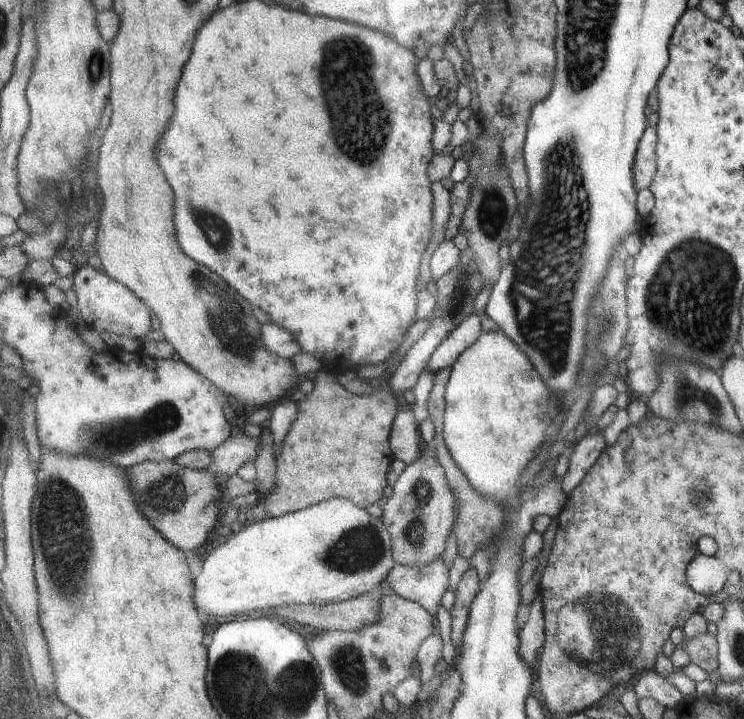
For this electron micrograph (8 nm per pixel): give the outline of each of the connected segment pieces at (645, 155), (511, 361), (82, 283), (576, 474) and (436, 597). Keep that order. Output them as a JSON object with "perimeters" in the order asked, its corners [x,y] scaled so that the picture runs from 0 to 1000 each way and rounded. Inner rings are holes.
{"perimeters":[[[[871,174],[853,217],[853,261],[856,267],[874,263],[883,243],[884,177]]],[[[673,458],[648,460],[644,473],[617,495],[608,509],[608,520],[599,537],[595,606],[612,645],[641,684],[663,693],[677,705],[700,684],[700,659],[724,631],[724,623],[733,615],[733,604],[738,598],[735,595],[746,584],[741,549],[739,540],[727,529],[727,520],[714,499]]],[[[78,355],[71,356],[67,364],[74,370],[79,385],[99,381],[98,402],[103,410],[103,428],[118,453],[132,462],[152,462],[180,471],[190,471],[198,462],[204,460],[202,428],[175,401],[122,370],[112,370],[102,376],[97,363],[87,363]]],[[[794,604],[794,606],[784,608],[772,623],[770,631],[766,634],[763,654],[754,668],[759,687],[765,690],[770,684],[770,679],[776,679],[784,665],[789,662],[789,656],[794,654],[794,648],[805,640],[805,634],[813,626],[813,612],[808,615],[806,604]]],[[[590,773],[585,782],[571,787],[532,786],[511,819],[515,812],[523,812],[531,828],[550,840],[567,843],[575,855],[586,855],[593,832],[603,821],[603,804],[603,784],[595,779],[595,773]]]]}

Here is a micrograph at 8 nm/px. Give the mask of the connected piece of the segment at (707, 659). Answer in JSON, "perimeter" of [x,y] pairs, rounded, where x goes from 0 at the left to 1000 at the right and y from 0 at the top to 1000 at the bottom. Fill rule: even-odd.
{"perimeter":[[[952,880],[940,882],[931,890],[918,890],[913,898],[923,912],[927,921],[948,932],[950,937],[964,932],[964,894],[962,887]]]}

